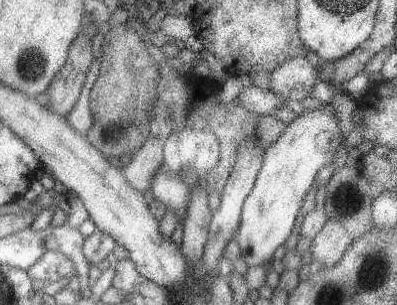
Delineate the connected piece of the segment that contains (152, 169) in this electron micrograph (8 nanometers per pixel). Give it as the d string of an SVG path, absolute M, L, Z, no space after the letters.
M151 137L137 153L133 154L132 160L123 168L124 177L129 179L133 188L139 192L150 189L154 183L158 171L164 165L165 141Z

